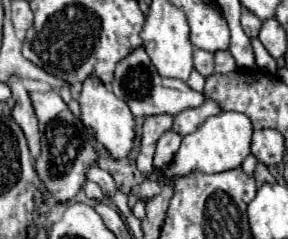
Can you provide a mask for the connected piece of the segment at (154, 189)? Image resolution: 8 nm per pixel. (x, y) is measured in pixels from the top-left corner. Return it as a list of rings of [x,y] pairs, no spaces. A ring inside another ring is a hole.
[[[150,179],[150,181],[144,181],[144,183],[140,183],[138,187],[136,187],[136,195],[142,199],[142,195],[158,195],[162,191],[162,185],[160,185],[160,181],[156,181],[156,179]]]

